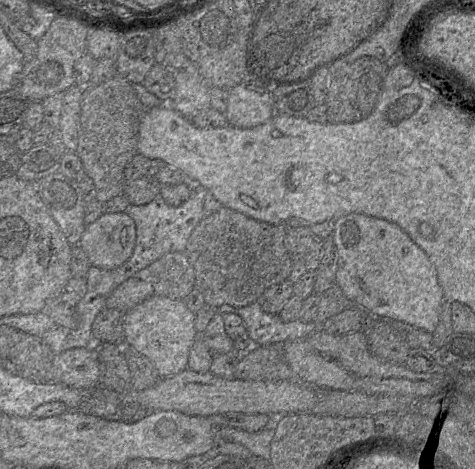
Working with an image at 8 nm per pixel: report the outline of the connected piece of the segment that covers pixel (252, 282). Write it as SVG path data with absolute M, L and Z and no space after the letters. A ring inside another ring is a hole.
M223 206L210 216L205 216L192 231L185 250L194 268L195 287L203 295L205 304L214 308L223 304L247 306L257 301L267 288L288 280L294 259L285 246L286 233L284 226L262 222Z

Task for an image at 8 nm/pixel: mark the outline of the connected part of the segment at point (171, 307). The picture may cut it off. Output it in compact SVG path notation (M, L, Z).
M154 296L125 312L124 344L147 357L160 378L170 377L187 368L189 350L198 336L194 323L195 313L187 308L184 300Z

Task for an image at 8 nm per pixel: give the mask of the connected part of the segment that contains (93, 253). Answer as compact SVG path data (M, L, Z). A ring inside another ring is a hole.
M104 213L86 226L78 243L92 266L113 270L124 264L133 254L136 227L126 213Z

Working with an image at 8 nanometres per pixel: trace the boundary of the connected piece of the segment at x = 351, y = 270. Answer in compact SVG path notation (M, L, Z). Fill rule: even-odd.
M351 213L335 220L334 231L332 235L337 250L337 270L335 282L338 284L343 294L353 306L361 307L363 310L374 317L385 320L401 321L403 323L407 323L414 327L420 328L428 333L432 333L435 330L439 321L442 300L444 298L443 291L437 280L435 266L430 261L425 252L411 240L408 234L406 234L397 224L385 219L376 218L360 213Z

